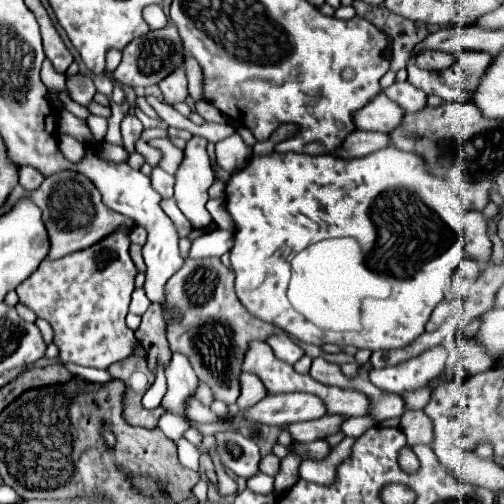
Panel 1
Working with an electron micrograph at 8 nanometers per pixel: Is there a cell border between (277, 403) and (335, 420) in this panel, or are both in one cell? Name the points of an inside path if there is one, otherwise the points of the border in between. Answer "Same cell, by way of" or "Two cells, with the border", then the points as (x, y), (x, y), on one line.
Two cells, with the border (286, 428), (287, 426), (289, 426), (289, 424), (304, 422), (307, 420), (316, 420), (317, 418), (320, 418), (321, 416), (324, 416), (327, 413)

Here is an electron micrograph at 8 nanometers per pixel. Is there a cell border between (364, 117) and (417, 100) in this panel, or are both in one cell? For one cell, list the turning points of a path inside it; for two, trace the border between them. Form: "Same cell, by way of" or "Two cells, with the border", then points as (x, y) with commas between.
Two cells, with the border (384, 91), (384, 93), (387, 95), (387, 98), (395, 102), (395, 104), (398, 104), (404, 110), (404, 113)

